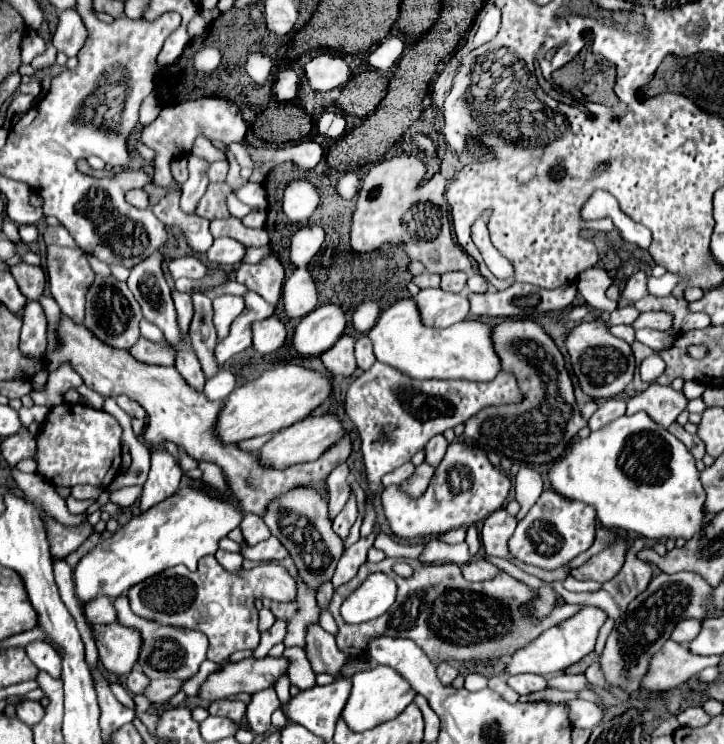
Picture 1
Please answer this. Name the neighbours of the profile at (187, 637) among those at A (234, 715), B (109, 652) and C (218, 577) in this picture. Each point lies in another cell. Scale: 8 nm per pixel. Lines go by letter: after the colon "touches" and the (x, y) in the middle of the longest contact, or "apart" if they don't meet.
A: apart
B: touches (141, 636)
C: touches (169, 625)

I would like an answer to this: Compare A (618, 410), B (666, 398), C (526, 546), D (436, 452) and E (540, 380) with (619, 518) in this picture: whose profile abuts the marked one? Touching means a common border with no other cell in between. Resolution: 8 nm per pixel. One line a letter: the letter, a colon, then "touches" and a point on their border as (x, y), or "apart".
A: touches (608, 424)
B: touches (649, 416)
C: touches (576, 500)
D: apart
E: touches (565, 453)

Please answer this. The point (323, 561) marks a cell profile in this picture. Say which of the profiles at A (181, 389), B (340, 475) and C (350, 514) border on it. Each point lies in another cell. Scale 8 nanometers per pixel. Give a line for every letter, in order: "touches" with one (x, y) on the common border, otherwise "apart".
A: touches (290, 491)
B: touches (328, 510)
C: touches (335, 531)

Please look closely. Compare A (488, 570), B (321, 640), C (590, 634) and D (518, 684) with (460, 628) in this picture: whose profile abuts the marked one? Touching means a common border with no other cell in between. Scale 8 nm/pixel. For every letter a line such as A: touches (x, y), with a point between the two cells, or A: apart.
A: touches (475, 581)
B: touches (339, 648)
C: touches (543, 631)
D: apart

